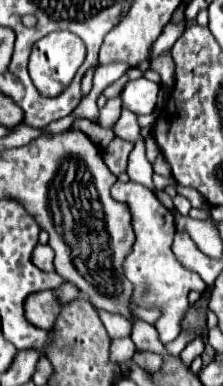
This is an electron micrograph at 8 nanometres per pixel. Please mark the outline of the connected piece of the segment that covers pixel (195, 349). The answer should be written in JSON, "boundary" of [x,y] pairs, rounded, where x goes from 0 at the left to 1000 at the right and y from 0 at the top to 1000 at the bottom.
{"boundary":[[[865,878],[821,909],[812,909],[812,935],[830,940],[830,946],[857,946],[857,935],[874,930],[874,925],[892,925],[901,915],[910,915],[910,904],[919,904],[919,883],[910,878]]]}

